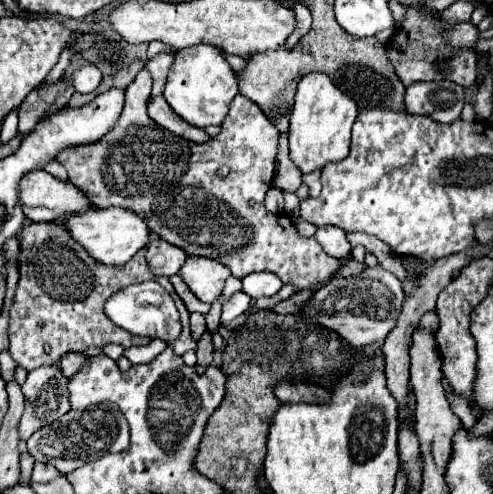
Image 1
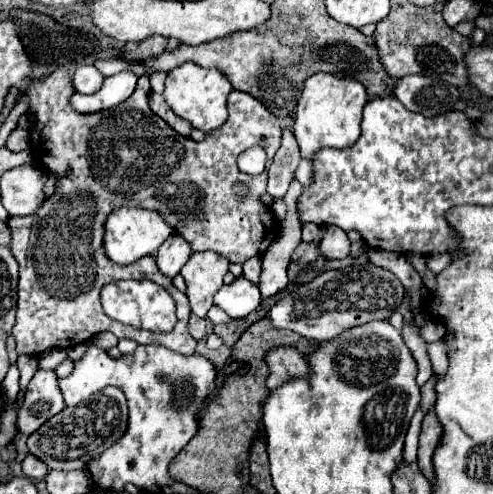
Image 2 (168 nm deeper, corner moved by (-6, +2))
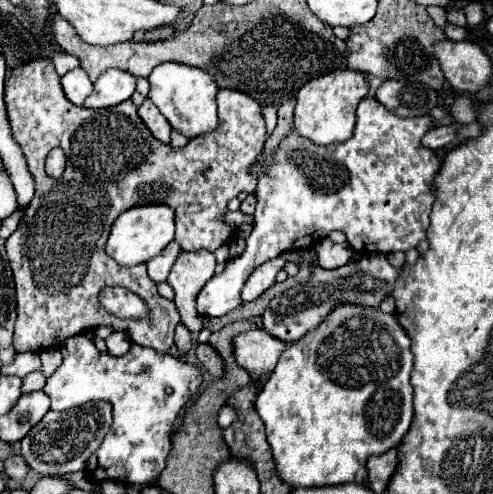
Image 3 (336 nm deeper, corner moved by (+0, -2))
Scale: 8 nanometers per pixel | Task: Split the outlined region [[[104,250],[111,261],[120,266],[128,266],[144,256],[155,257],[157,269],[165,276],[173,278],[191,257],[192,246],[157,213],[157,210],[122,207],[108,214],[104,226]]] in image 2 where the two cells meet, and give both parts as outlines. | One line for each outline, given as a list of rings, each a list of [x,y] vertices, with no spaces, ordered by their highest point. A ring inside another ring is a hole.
[[[122,207],[108,214],[104,226],[104,250],[111,261],[120,266],[128,266],[144,256],[154,257],[163,242],[167,241],[175,229],[157,213],[157,210]]]
[[[174,233],[163,242],[154,254],[157,269],[165,276],[173,278],[180,274],[181,268],[191,257],[192,246],[182,236]]]

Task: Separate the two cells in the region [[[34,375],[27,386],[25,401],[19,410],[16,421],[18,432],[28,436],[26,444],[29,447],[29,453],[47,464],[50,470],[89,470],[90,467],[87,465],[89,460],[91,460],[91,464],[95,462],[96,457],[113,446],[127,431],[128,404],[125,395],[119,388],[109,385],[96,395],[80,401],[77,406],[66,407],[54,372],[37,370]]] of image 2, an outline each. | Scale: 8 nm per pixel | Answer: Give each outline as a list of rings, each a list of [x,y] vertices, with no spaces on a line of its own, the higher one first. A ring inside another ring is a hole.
[[[37,370],[34,375],[16,421],[18,432],[25,436],[34,434],[44,422],[66,408],[54,372]]]
[[[106,386],[96,395],[88,397],[85,401],[80,401],[77,406],[66,407],[59,414],[49,418],[47,422],[35,430],[34,434],[27,437],[27,446],[29,453],[42,460],[50,470],[89,470],[89,460],[91,464],[95,462],[96,457],[101,455],[102,452],[107,451],[107,448],[113,446],[119,438],[122,438],[127,431],[128,421],[128,404],[119,388],[113,386]]]

